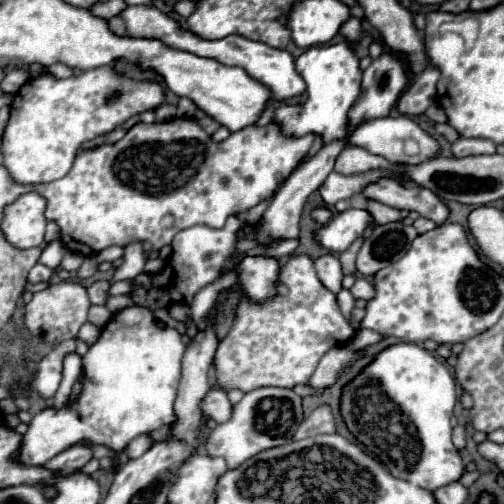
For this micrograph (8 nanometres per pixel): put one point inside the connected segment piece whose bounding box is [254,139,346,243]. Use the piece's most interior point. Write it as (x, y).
(281, 219)

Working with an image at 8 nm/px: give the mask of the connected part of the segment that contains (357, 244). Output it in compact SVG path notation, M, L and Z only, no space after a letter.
M363 237L356 239L346 251L342 251L342 253L338 255L338 259L340 259L340 263L342 263L342 273L344 273L344 275L354 275L354 273L356 273L356 257L363 242Z

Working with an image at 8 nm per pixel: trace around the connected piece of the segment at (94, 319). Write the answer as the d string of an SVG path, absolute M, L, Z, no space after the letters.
M92 305L90 311L88 311L88 321L90 321L92 325L96 325L96 327L104 327L104 325L108 323L110 315L112 315L112 313L110 313L104 305Z

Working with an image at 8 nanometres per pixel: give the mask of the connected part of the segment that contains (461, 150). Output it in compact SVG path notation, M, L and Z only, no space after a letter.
M460 137L456 143L452 143L454 157L484 155L484 153L496 153L496 145L490 139L464 139L464 137Z

